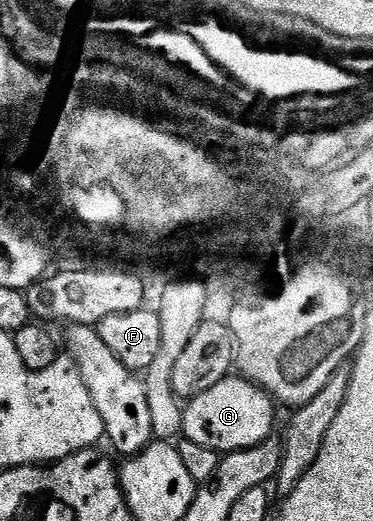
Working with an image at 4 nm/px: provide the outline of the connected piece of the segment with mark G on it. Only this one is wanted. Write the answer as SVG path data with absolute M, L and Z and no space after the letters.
M231 374L216 382L212 390L204 390L204 394L189 397L182 410L182 436L200 446L208 446L208 450L216 450L219 454L239 452L263 444L275 435L274 407L275 401L265 388L259 388L253 380L241 375Z

